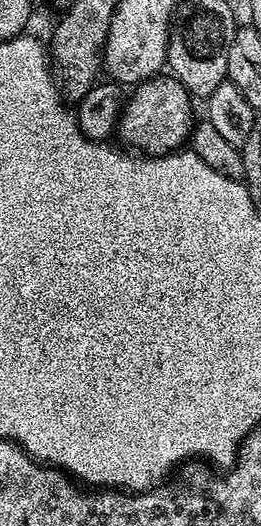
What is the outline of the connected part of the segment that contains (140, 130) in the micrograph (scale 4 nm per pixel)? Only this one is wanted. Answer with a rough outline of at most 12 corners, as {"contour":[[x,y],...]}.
{"contour":[[174,77],[138,84],[118,138],[145,155],[180,150],[192,96]]}

